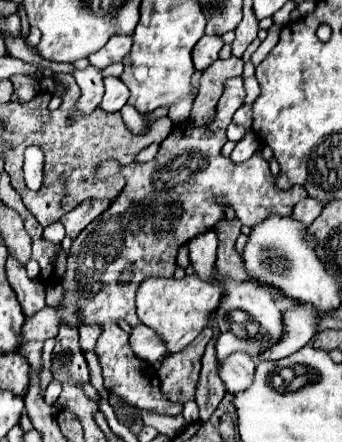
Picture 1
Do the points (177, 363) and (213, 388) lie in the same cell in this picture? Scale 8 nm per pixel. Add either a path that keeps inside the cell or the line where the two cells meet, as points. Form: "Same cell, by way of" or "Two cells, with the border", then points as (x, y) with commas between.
Two cells, with the border (194, 401), (197, 382), (199, 381), (200, 371), (202, 368), (202, 357), (205, 353), (207, 344), (213, 339), (213, 336), (216, 333)

